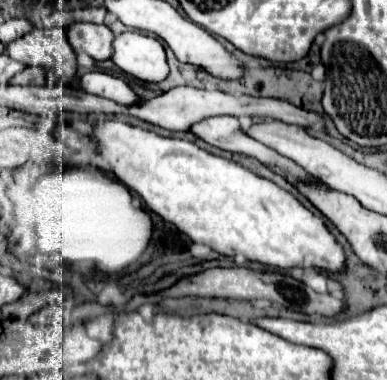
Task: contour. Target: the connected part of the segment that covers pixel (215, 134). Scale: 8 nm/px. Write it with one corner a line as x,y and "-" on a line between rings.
219,116
219,118
209,118
203,120
201,124
195,124
191,128
191,132
195,136
199,136
201,140
205,140
211,146
217,146
221,150
229,150
229,152
239,152
239,154
247,154
257,158
263,164
271,164
271,166
279,166
283,170
287,170
293,176
299,178
309,178
313,180
303,168
297,168
295,164
291,164
291,160
285,160
283,156
279,156
277,152
273,152
271,148
263,146
261,142
249,138
243,134
239,120
231,118
231,116

